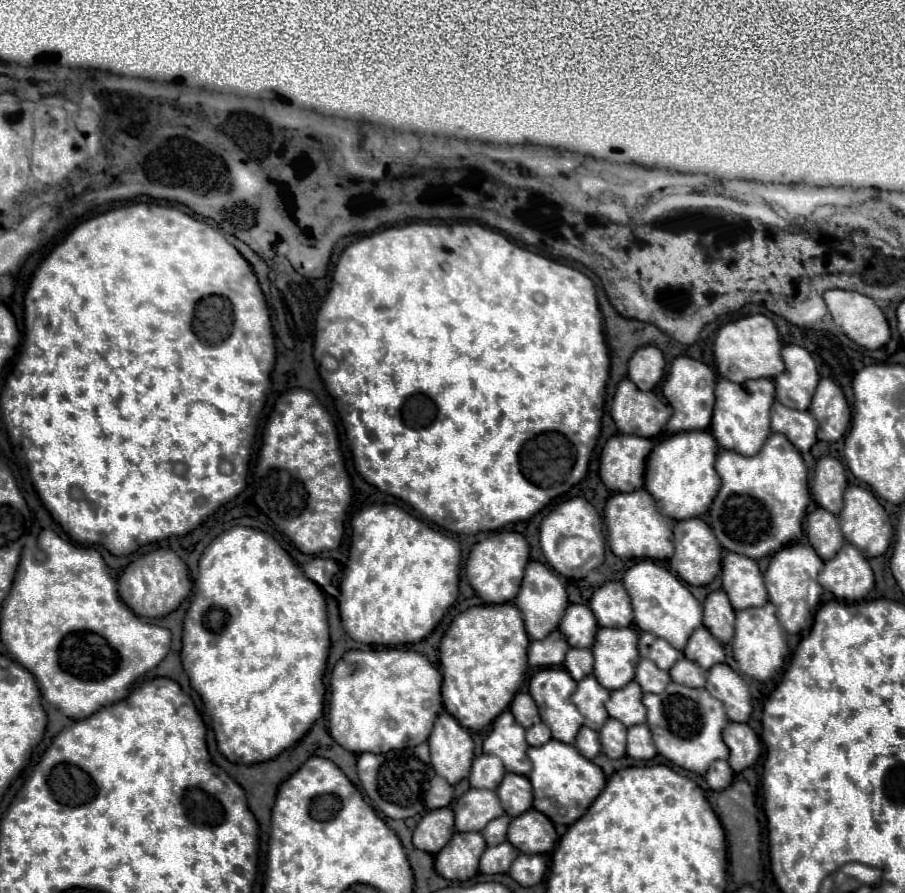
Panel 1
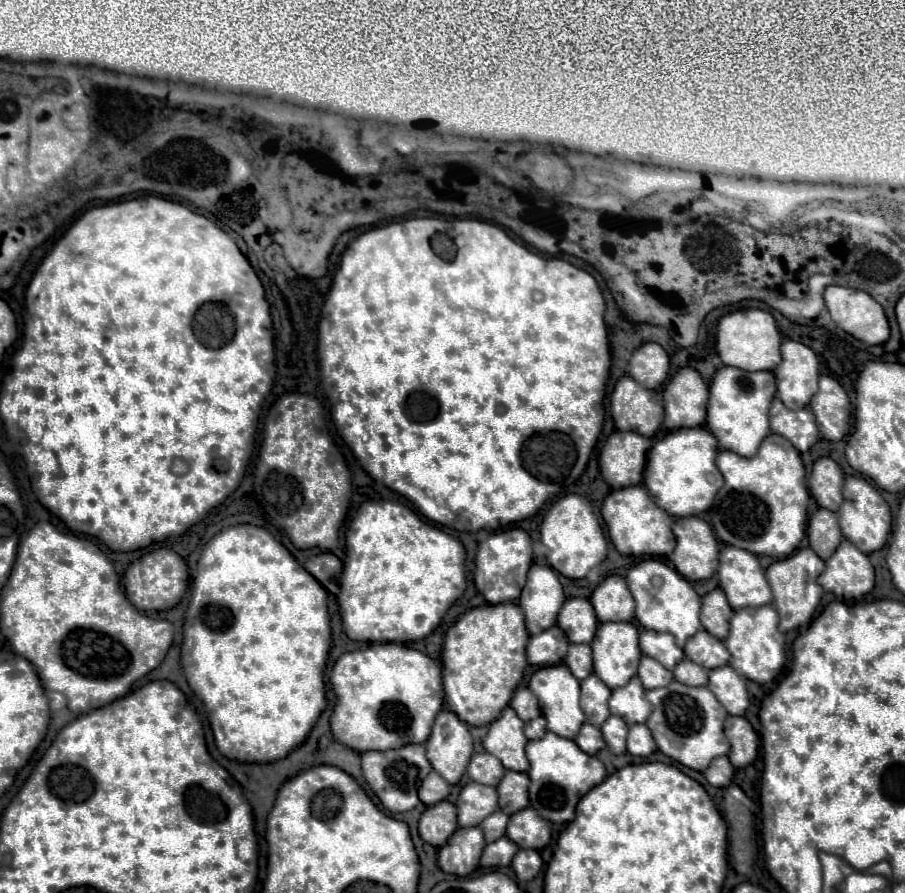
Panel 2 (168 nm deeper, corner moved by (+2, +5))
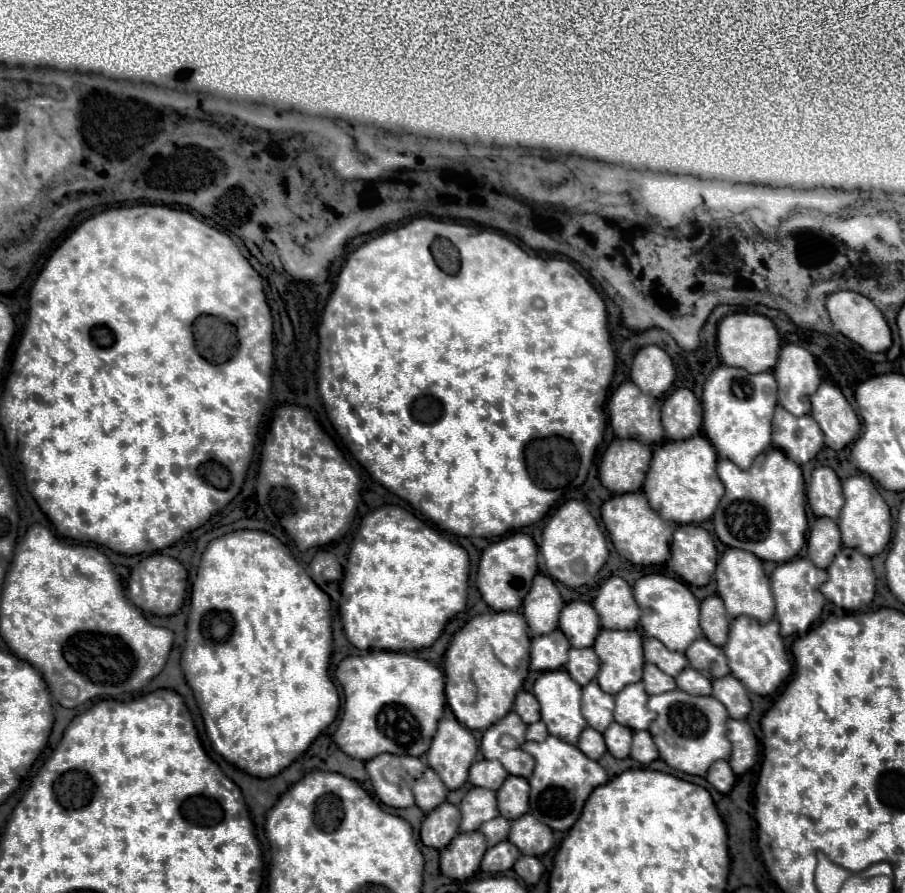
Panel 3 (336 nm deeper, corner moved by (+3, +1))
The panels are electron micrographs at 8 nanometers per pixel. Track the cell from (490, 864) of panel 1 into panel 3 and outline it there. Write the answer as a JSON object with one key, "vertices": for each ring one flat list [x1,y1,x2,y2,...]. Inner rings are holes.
{"vertices":[[502,841,494,847,490,847,482,859,482,871,486,873,504,873,508,871,514,861,520,857,520,851,510,841]]}

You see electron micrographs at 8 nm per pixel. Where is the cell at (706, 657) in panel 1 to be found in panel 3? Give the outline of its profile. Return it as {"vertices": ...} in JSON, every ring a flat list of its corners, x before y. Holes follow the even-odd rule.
{"vertices":[[704,637,696,639,686,649,686,657,690,661,690,667,698,669,708,679,720,679,720,677,724,677,724,675,730,673,724,651,720,647,716,647,716,645,712,645]]}

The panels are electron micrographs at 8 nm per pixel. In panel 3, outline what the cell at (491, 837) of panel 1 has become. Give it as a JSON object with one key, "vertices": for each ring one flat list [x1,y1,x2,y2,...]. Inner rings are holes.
{"vertices":[[494,817,494,819,486,821,486,825,482,825,480,831,486,835,486,841,492,847,492,845,496,845,508,837,510,821,506,821,504,817]]}

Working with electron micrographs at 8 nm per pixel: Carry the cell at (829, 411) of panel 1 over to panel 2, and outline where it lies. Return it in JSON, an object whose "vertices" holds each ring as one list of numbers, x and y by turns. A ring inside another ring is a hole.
{"vertices":[[823,375,819,379,819,391,811,399,811,411,817,417,819,433,829,441,841,441,849,431,851,403,845,389,833,379]]}

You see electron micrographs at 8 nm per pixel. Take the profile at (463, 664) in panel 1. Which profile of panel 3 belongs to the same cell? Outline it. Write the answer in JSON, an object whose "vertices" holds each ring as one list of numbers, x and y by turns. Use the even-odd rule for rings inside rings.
{"vertices":[[518,611,506,613,482,613,472,617,450,641,444,657,446,675,446,699,456,719,468,729,488,729,498,719,502,719,514,705,516,691,522,687,530,665,530,637,526,631,526,621]]}

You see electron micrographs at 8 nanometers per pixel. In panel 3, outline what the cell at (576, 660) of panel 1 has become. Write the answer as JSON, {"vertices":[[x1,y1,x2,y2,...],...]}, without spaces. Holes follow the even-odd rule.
{"vertices":[[570,649,570,657,566,663,566,671,570,677,582,687,588,685,598,675,598,655,594,649]]}

